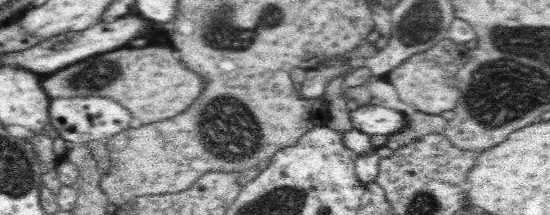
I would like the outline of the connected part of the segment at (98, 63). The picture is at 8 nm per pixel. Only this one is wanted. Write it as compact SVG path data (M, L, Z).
M166 46L122 48L100 56L90 56L78 64L72 64L60 72L54 72L54 98L60 96L108 96L119 101L144 122L156 122L172 118L184 112L202 94L204 78L180 60L172 58Z

